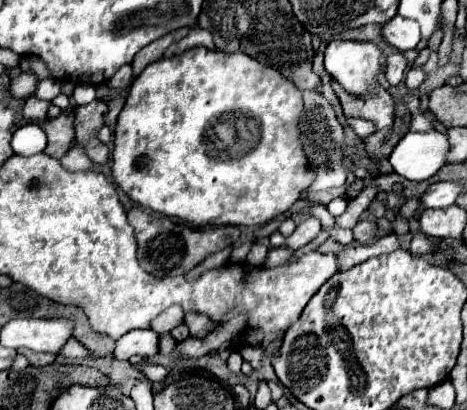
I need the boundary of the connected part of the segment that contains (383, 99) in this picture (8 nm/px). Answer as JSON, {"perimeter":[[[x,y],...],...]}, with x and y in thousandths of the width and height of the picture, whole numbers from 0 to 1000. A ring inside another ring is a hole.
{"perimeter":[[[709,198],[717,232],[726,237],[734,256],[739,285],[764,285],[764,290],[786,290],[803,305],[803,320],[842,310],[846,300],[846,241],[837,237],[833,222],[820,212],[803,212],[799,232],[773,241],[747,232],[722,198]]]}

